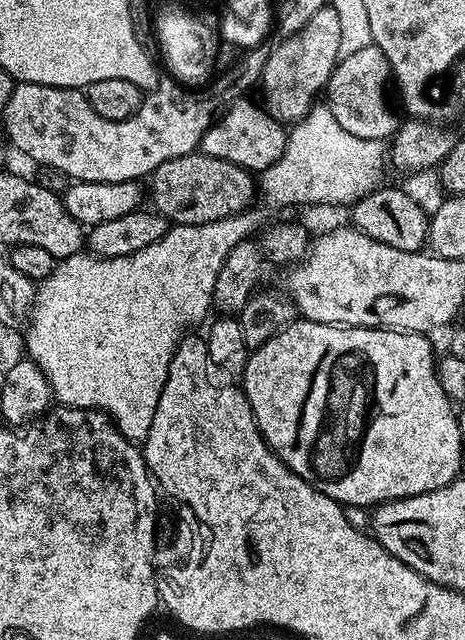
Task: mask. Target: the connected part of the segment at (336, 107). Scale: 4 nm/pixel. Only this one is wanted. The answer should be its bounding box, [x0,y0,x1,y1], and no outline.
[324,43,400,142]

